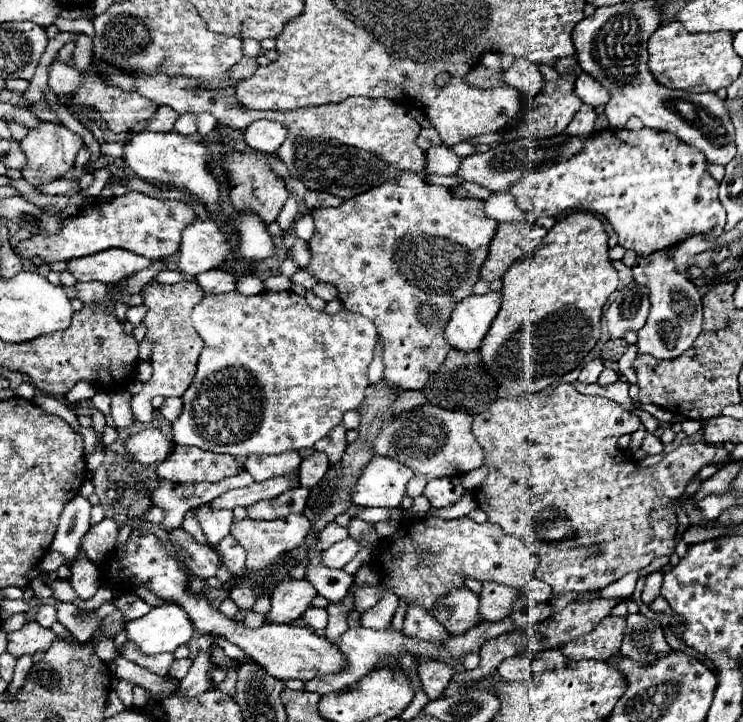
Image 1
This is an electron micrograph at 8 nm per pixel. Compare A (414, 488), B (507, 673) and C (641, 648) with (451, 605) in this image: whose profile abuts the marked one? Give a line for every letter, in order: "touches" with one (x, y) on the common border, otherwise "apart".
A: apart
B: apart
C: apart

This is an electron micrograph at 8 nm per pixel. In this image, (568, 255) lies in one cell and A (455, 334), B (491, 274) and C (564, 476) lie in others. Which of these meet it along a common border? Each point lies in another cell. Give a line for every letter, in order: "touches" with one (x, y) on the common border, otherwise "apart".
A: touches (492, 321)
B: touches (525, 255)
C: touches (522, 394)

